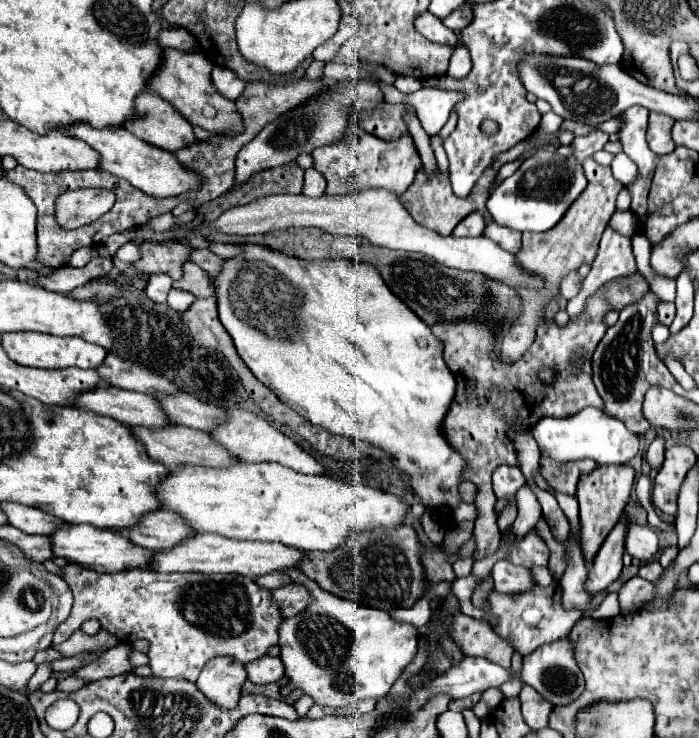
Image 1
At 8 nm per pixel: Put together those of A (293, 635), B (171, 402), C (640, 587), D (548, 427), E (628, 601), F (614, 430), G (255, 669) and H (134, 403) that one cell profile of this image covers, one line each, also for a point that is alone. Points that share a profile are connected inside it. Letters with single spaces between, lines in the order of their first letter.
A
B
C E
D F
G
H

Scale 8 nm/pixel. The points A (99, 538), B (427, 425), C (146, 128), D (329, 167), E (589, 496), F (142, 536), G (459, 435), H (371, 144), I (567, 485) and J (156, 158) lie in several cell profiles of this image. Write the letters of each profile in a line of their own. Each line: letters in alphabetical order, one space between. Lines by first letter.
A
B
C
D H
E
F
G
I
J

